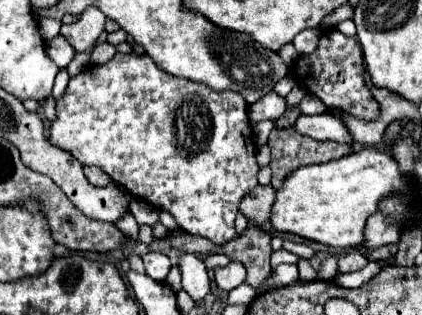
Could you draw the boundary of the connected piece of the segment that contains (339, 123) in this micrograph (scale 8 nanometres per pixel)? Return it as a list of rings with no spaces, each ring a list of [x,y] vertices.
[[[330,113],[300,115],[300,119],[294,123],[294,127],[298,133],[308,135],[316,141],[336,141],[336,143],[354,145],[354,139],[352,139],[348,127],[344,125],[344,121]]]

